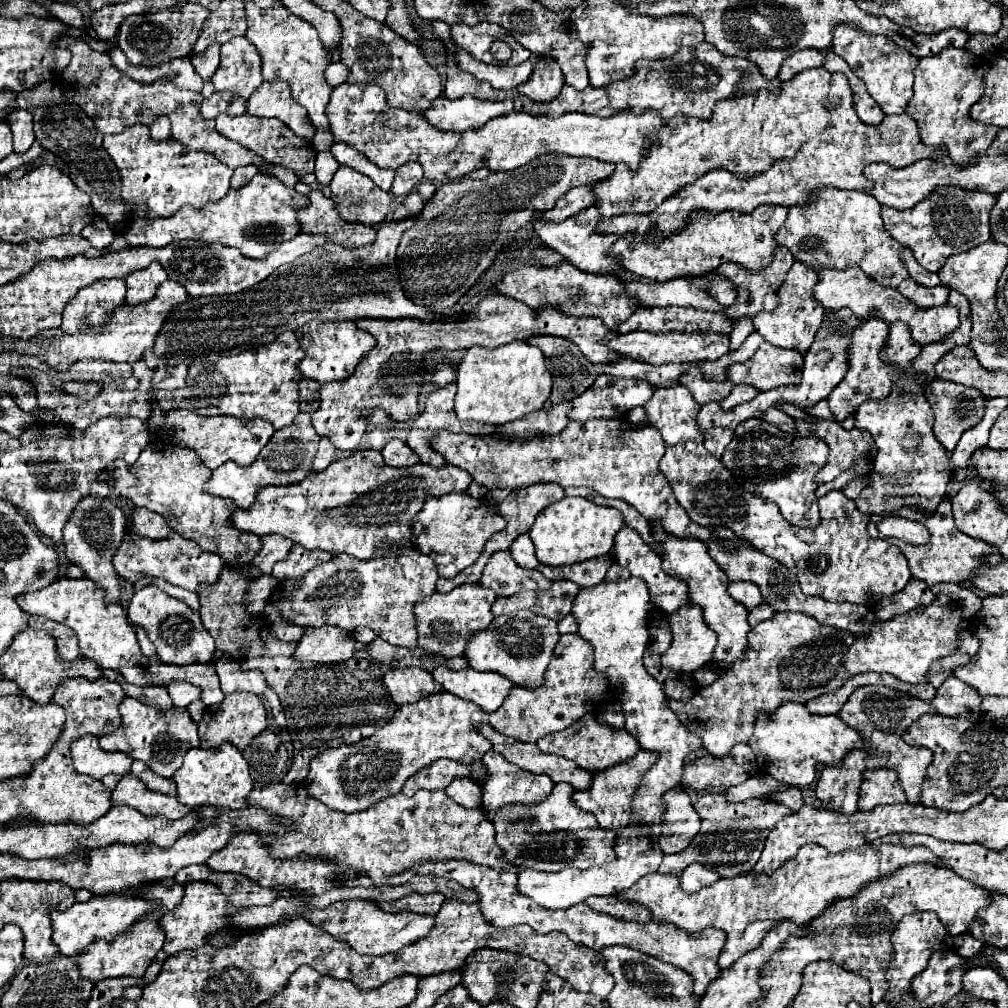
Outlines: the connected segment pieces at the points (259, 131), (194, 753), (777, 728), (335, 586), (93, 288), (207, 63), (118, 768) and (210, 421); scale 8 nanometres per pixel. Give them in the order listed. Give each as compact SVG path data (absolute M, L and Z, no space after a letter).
M248 113L246 115L238 115L238 117L218 115L216 117L216 129L224 137L228 137L232 141L238 141L244 147L252 149L254 153L262 155L266 161L290 167L298 177L308 175L308 173L314 171L316 151L312 149L310 141L302 141L300 137L296 137L280 119L264 119L264 117L254 117L254 115L248 115Z
M222 743L218 749L190 749L184 755L184 765L172 777L178 787L178 801L188 807L226 807L226 809L242 809L248 807L246 797L252 791L250 767L242 753L230 745Z
M782 703L772 713L762 711L756 715L754 735L748 745L756 757L764 757L766 772L780 783L808 787L816 779L818 763L840 763L850 749L862 749L864 743L858 731L850 729L838 715L812 715L802 703Z
M398 547L386 555L362 561L350 555L334 555L330 561L314 567L298 583L278 583L270 595L286 623L302 627L336 625L346 631L370 627L390 645L414 649L418 635L414 631L412 607L416 599L432 595L438 581L436 563L412 547Z
M122 279L98 281L92 283L90 287L84 287L66 305L60 329L74 333L82 331L86 323L92 323L96 329L104 329L110 313L118 305L124 305L124 295L126 295L126 283Z
M214 43L214 45L210 45L204 53L192 55L190 61L192 61L192 67L196 69L196 73L198 73L204 81L208 81L208 79L212 79L214 71L216 71L218 65L220 65L220 47Z
M84 735L82 739L72 741L70 755L76 771L92 779L102 779L108 773L126 775L130 773L130 765L132 765L132 759L128 755L102 751L94 735Z
M172 409L166 411L166 423L162 423L162 435L160 439L166 443L174 443L180 447L194 449L200 459L206 463L206 467L216 469L226 461L234 461L238 465L252 465L262 451L262 447L270 441L274 427L266 421L256 419L234 419L226 415L216 417L200 417L186 409Z

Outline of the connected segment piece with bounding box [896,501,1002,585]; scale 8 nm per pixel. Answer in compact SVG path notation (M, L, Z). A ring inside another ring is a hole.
M942 501L934 515L922 515L922 511L916 511L914 507L902 507L896 511L896 515L918 521L918 523L926 525L930 531L930 541L926 545L904 545L902 541L896 543L908 561L912 577L918 581L924 581L928 585L936 585L942 581L962 583L962 581L968 581L974 575L974 569L978 569L980 565L998 565L1002 561L1002 557L1000 557L998 549L994 549L994 545L988 545L988 543L982 543L968 535L962 535L962 531L956 529L954 519L950 515L950 501Z

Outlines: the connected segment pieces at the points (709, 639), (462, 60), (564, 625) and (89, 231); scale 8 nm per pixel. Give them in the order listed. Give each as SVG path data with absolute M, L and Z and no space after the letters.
M686 603L682 605L682 609L678 609L672 615L666 615L666 621L670 623L672 629L672 643L666 649L664 657L662 657L662 665L674 671L684 671L684 673L692 673L704 665L708 665L712 661L712 653L714 653L714 631L704 623L702 617L702 609L694 603Z
M456 45L454 59L456 59L456 63L458 63L458 67L462 71L474 75L480 81L488 81L496 89L514 89L514 87L526 83L526 79L530 77L530 71L534 67L534 63L540 57L532 57L530 61L526 61L522 65L516 65L516 67L502 67L502 65L482 63L482 61L474 59L468 51L462 51L462 47Z
M570 613L570 615L566 615L562 621L558 621L558 631L560 631L560 635L564 635L564 633L576 633L578 631L578 625L576 625L578 621L574 619L574 615Z
M94 217L94 221L82 229L82 237L90 239L90 245L94 249L106 249L114 241L114 231L108 223L104 223L104 219Z

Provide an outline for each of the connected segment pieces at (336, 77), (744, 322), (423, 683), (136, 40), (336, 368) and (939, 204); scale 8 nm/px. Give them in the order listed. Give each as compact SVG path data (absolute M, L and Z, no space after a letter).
M330 63L326 67L326 83L330 87L338 87L338 85L346 83L348 75L350 75L350 69L344 63Z
M750 317L734 321L733 331L730 334L730 351L736 350L754 330L753 321Z
M408 667L408 669L394 669L384 675L384 685L388 687L392 699L396 705L414 703L418 699L424 699L442 687L432 679L432 675L424 669Z
M196 3L174 5L168 9L160 9L156 13L130 15L120 25L118 47L124 51L124 55L132 65L152 67L152 65L168 63L170 59L176 59L176 57L188 57L202 31L206 17L208 17L206 7Z
M314 319L306 325L302 325L296 331L296 337L306 353L306 357L300 361L300 369L306 379L314 379L318 383L332 383L332 381L346 381L358 367L364 355L370 353L370 349L376 345L376 339L368 333L356 327L354 321L320 321Z
M940 187L910 211L896 211L892 207L882 207L882 219L886 231L898 243L910 247L914 251L914 257L924 269L938 273L950 255L964 253L990 239L988 217L994 201L996 201L994 195L986 195L980 191L966 191L960 187Z

